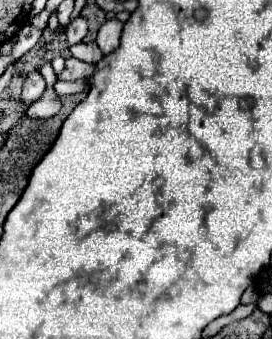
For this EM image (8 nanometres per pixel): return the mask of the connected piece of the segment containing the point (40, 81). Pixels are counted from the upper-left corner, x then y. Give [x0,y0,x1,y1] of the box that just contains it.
[20,70,46,104]

